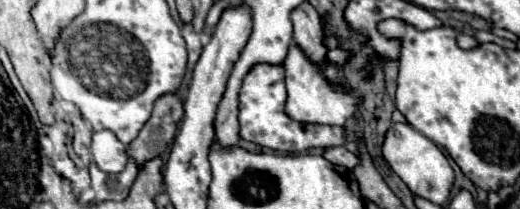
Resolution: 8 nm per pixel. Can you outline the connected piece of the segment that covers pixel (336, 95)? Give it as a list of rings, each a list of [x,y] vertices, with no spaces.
[[[295,43],[289,47],[289,55],[283,61],[285,65],[285,85],[287,85],[287,115],[295,121],[305,121],[305,123],[321,123],[321,125],[343,125],[353,113],[359,109],[361,99],[355,95],[351,87],[349,93],[341,87],[335,87],[329,83],[329,79],[323,75],[321,67],[317,63],[311,63]]]

